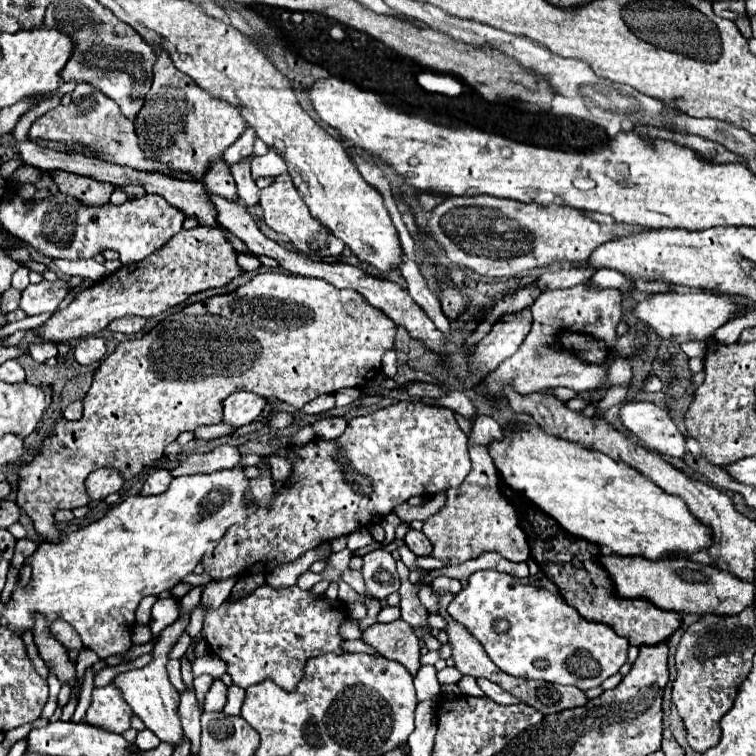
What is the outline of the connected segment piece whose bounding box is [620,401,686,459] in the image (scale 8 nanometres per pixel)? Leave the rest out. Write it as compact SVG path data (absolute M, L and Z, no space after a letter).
M646 401L628 403L620 411L620 419L646 447L668 457L682 459L686 455L686 437L658 405Z

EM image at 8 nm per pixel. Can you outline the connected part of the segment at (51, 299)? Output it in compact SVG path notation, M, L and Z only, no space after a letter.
M56 279L54 283L42 281L38 285L28 285L22 291L20 307L28 315L38 315L38 313L44 313L44 311L54 313L56 307L66 299L66 295L70 291L72 291L72 287L62 279Z

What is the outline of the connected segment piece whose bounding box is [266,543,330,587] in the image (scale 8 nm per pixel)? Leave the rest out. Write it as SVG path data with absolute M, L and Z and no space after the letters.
M324 543L324 545L316 547L316 549L310 549L308 553L304 553L302 557L298 557L296 561L292 561L288 565L272 569L266 575L266 583L272 585L272 587L290 587L290 585L296 583L296 579L298 579L300 573L308 571L308 567L314 561L324 561L326 555L330 555L330 543Z

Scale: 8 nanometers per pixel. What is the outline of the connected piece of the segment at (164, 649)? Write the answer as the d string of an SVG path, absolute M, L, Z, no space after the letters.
M194 587L181 600L182 614L176 623L172 623L170 627L166 627L166 631L162 631L160 637L156 637L154 641L154 649L152 649L152 661L142 667L142 669L132 669L126 671L122 675L118 675L112 683L116 683L116 687L122 691L122 697L126 699L126 703L132 707L132 711L142 719L142 723L146 725L146 729L150 729L160 741L170 743L172 747L178 747L184 739L182 733L182 725L180 725L180 717L178 717L178 703L180 703L180 693L174 689L174 685L168 679L166 673L166 663L168 663L168 653L172 651L172 647L176 645L176 641L180 639L180 635L184 633L188 619L190 619L190 611L194 605L198 605L201 601L202 591L204 587Z

